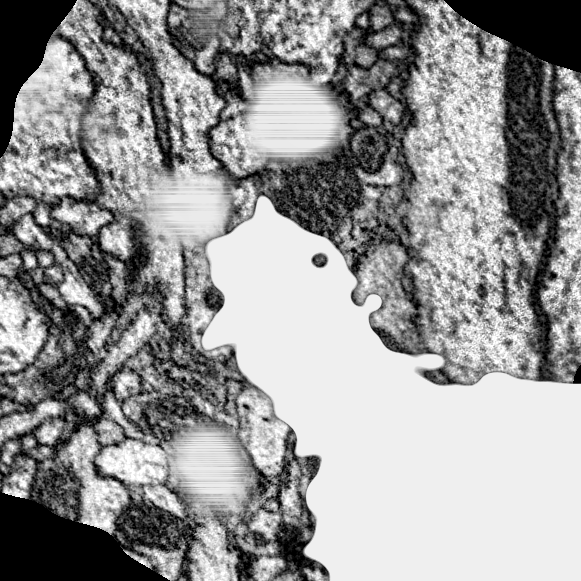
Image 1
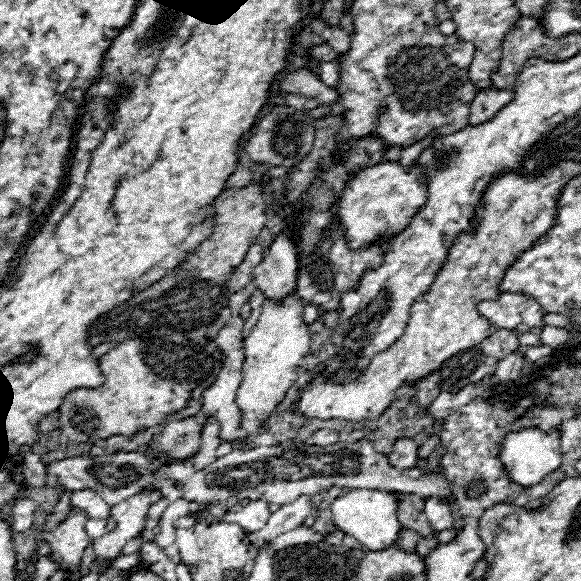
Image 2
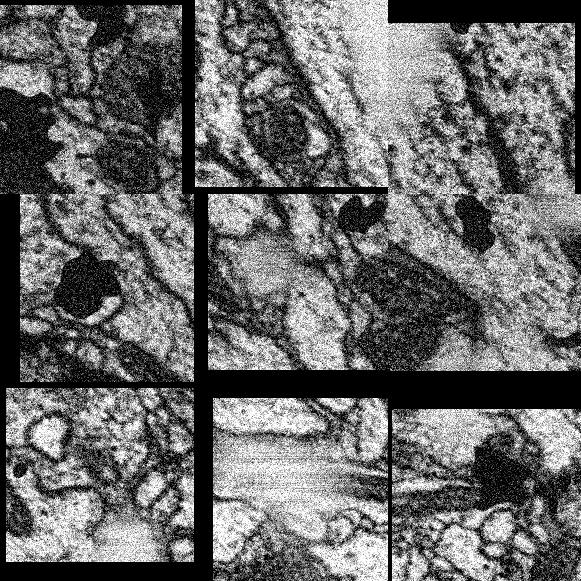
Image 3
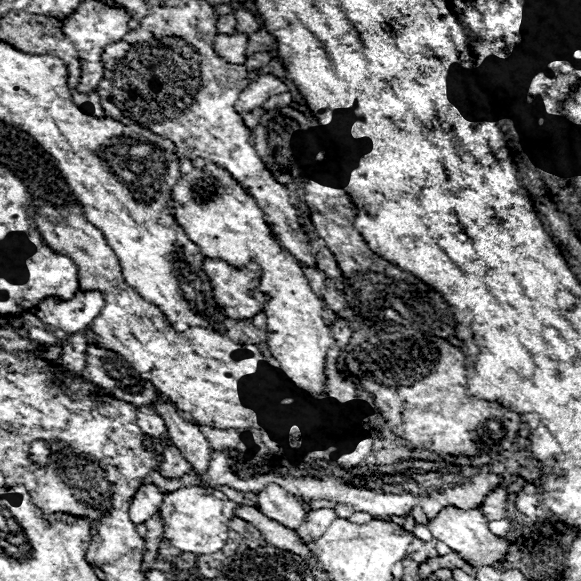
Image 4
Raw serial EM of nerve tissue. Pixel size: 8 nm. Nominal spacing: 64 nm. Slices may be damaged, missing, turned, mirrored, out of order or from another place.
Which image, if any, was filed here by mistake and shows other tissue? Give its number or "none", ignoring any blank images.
none

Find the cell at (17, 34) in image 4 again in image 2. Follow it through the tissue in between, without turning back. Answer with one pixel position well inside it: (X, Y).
(527, 41)

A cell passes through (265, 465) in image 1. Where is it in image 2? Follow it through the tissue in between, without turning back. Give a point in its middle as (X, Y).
(274, 349)

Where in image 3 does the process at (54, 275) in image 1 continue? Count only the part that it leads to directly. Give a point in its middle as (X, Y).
(88, 356)

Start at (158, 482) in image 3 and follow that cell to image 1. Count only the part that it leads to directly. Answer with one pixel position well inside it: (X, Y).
(49, 434)

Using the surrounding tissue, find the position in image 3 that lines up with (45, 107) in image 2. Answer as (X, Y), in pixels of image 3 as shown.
(529, 129)

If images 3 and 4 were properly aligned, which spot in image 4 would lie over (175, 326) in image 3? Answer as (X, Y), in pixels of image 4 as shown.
(156, 331)

